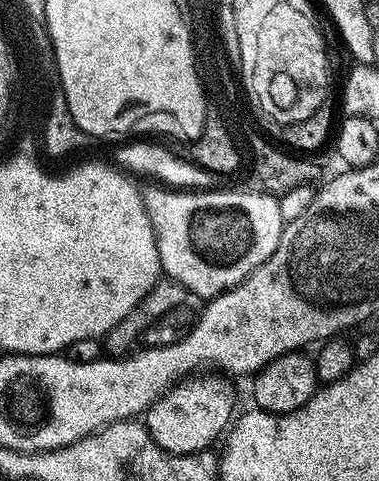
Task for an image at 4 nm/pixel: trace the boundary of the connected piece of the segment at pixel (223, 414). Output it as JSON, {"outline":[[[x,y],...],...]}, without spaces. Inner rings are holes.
{"outline":[[[202,376],[198,381],[173,388],[147,410],[146,425],[153,440],[175,458],[211,455],[215,451],[216,441],[238,413],[236,405],[240,402],[240,383],[239,377]]]}

